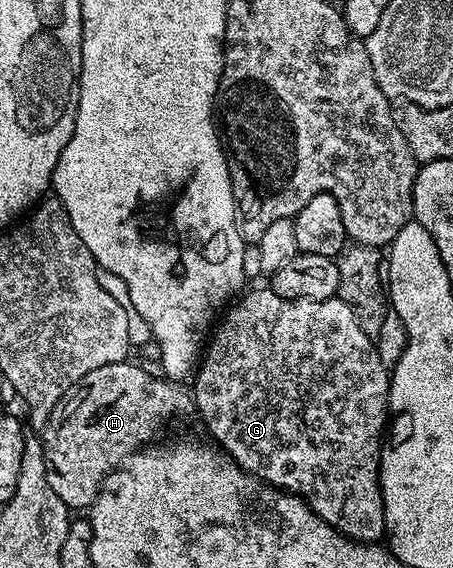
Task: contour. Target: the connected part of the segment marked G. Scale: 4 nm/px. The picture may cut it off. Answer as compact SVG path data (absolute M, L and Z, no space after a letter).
M269 289L248 291L225 312L227 315L226 320L224 320L225 315L221 320L222 328L219 331L217 328L213 332L205 348L204 358L192 380L192 403L196 408L196 415L198 411L203 425L210 430L209 438L250 475L263 479L270 487L278 487L291 495L301 495L315 515L319 515L328 525L332 525L341 535L354 540L355 543L377 544L386 534L382 486L378 484L378 460L382 457L384 432L388 427L390 406L388 365L380 357L375 340L360 329L352 308L340 298L335 297L324 301L285 299Z

